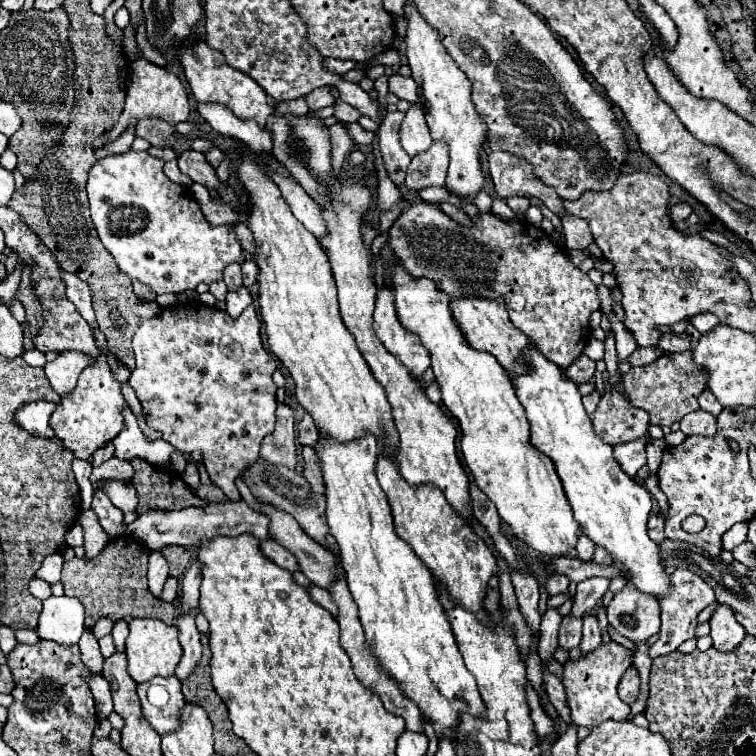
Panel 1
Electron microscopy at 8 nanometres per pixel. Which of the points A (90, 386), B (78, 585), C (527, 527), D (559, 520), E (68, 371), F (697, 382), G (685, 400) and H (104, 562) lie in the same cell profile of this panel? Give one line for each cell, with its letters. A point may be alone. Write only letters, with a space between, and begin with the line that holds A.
A
B H
C D
E
F G

